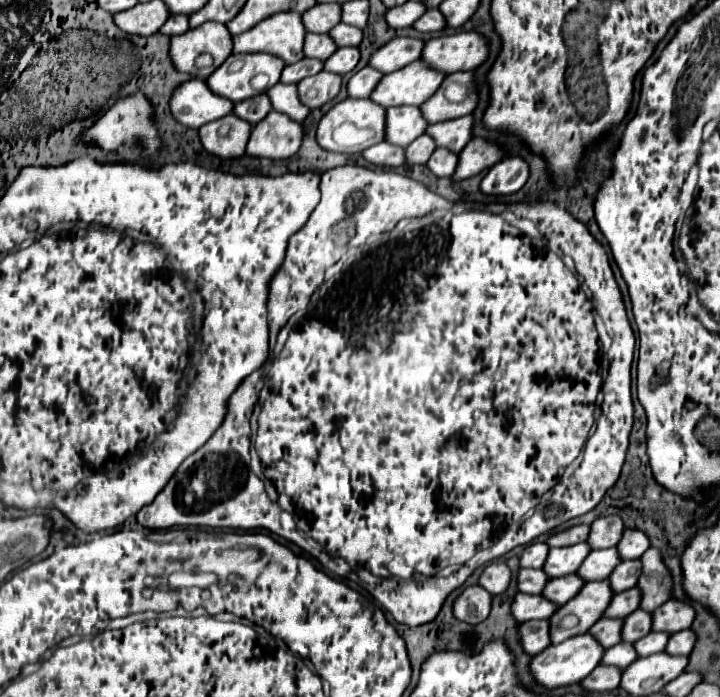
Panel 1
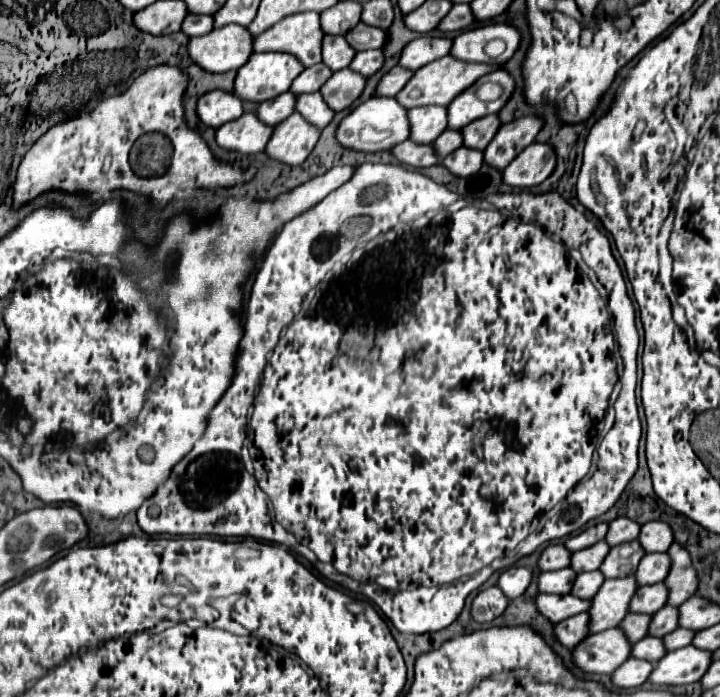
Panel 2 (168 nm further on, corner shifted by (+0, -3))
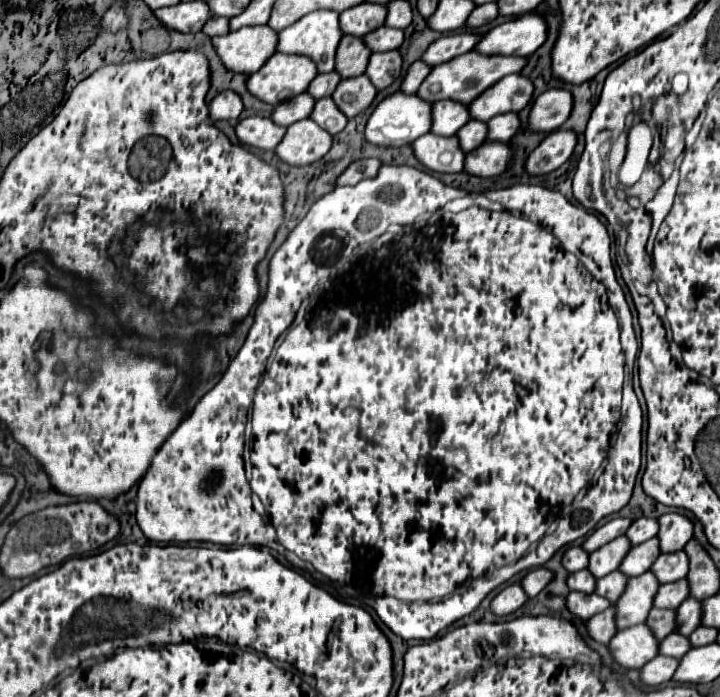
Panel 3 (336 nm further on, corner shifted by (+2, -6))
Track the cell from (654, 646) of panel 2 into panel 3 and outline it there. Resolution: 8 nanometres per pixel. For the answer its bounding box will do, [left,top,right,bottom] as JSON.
[658,632,690,658]

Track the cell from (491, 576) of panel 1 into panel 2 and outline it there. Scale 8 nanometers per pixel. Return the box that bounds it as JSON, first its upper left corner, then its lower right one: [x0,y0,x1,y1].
[498,567,532,599]

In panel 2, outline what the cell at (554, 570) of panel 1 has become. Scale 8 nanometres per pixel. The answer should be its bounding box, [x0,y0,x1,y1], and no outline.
[570,539,610,573]

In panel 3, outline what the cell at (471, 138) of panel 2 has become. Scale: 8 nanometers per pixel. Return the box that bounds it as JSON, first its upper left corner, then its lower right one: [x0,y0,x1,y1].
[486,112,520,142]

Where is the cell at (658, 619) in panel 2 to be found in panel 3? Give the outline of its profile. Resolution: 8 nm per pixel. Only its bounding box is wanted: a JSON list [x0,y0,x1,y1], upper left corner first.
[676,598,700,636]

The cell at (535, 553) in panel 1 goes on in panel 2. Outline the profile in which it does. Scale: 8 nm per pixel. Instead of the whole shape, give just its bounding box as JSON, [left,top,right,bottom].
[538,543,572,571]

